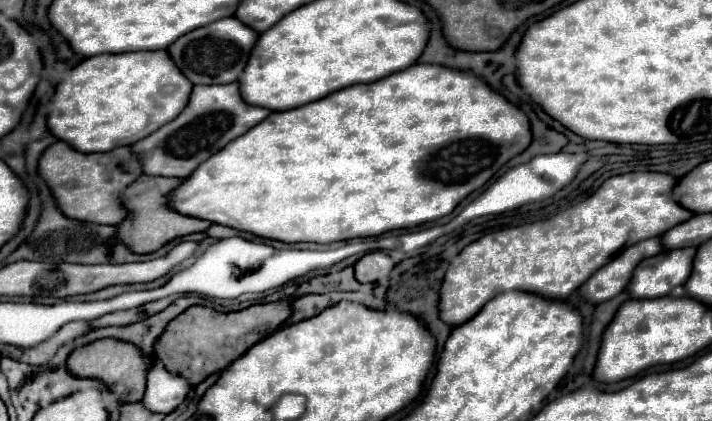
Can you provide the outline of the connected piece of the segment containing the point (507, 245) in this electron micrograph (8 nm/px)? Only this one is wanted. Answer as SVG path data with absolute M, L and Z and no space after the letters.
M665 173L617 175L607 179L595 195L551 219L483 235L449 263L439 287L439 319L453 327L463 325L487 301L505 291L567 299L621 249L657 237L693 215L673 201L673 185L675 179Z

